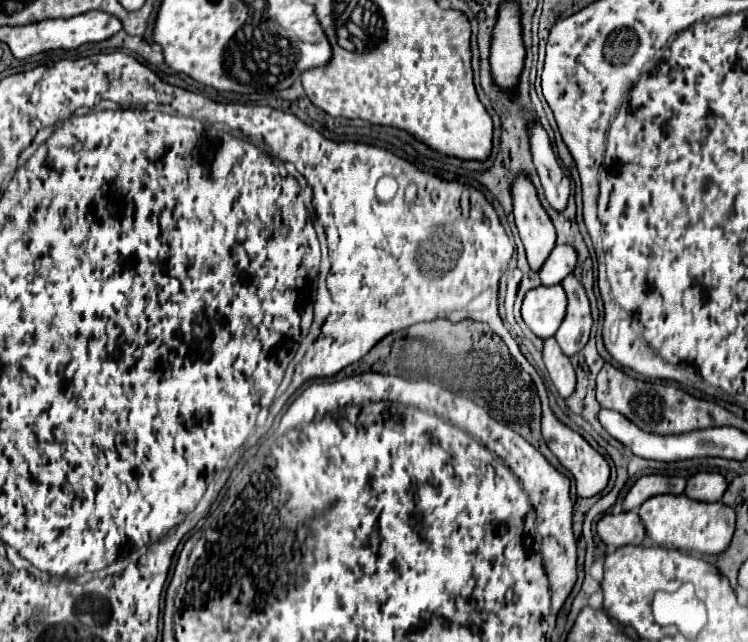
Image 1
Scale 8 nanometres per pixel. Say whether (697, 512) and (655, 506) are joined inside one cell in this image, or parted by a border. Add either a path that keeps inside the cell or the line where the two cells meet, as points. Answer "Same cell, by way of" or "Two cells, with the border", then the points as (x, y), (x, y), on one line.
Same cell, by way of (661, 515)

